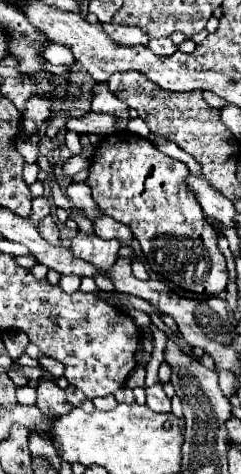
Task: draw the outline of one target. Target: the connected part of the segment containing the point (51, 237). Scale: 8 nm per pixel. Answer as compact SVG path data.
M47 216L47 218L43 218L43 220L41 220L39 234L41 234L49 244L53 244L53 246L61 246L59 228L57 228L57 224L53 222L53 218L51 218L51 216Z

